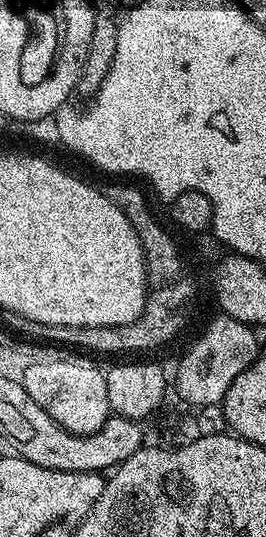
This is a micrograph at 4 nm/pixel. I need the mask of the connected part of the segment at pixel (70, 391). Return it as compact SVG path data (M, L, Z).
M48 359L45 363L32 361L29 368L25 370L25 377L22 380L27 393L41 406L42 409L62 429L70 434L88 435L94 434L96 430L102 429L112 411L110 397L106 393L107 374L103 370L99 371L92 363L83 363L80 359Z

